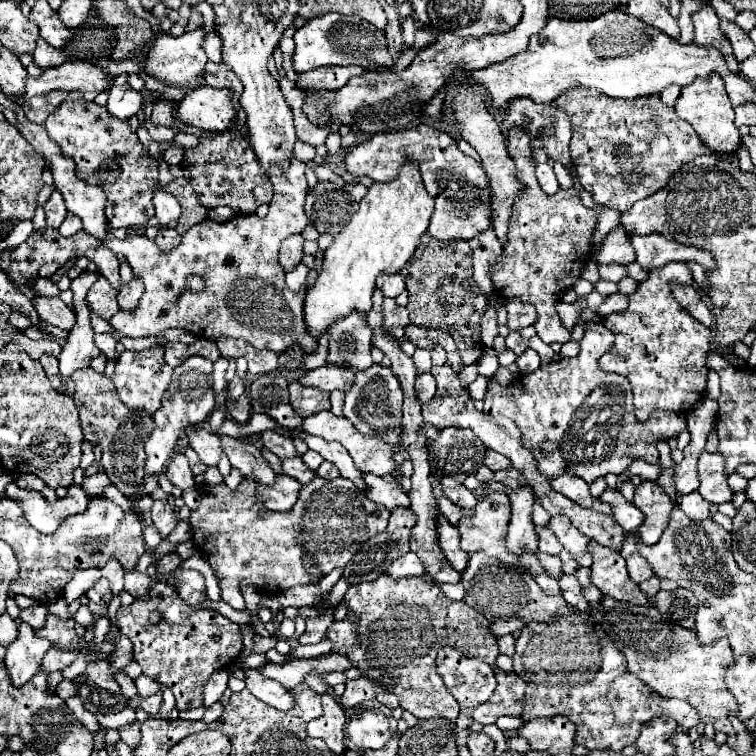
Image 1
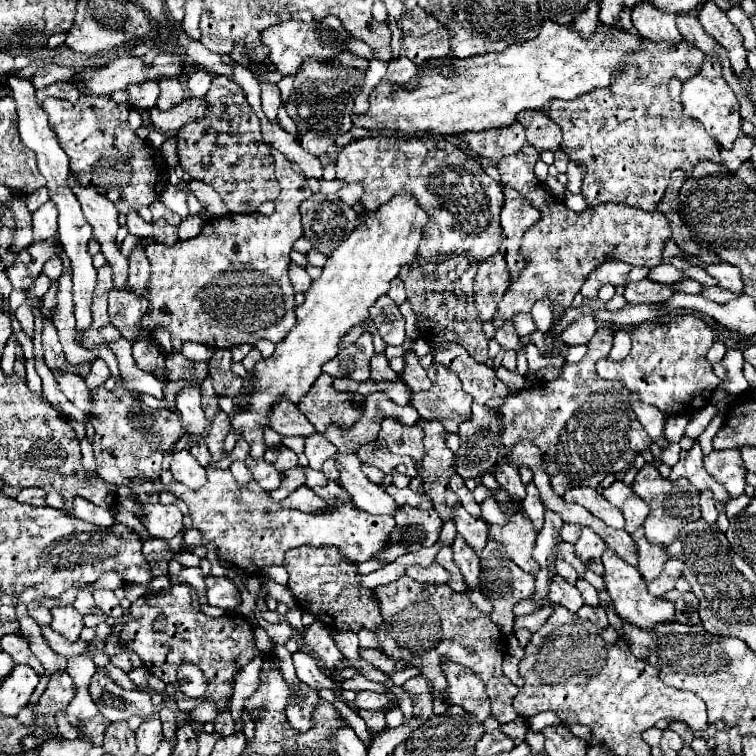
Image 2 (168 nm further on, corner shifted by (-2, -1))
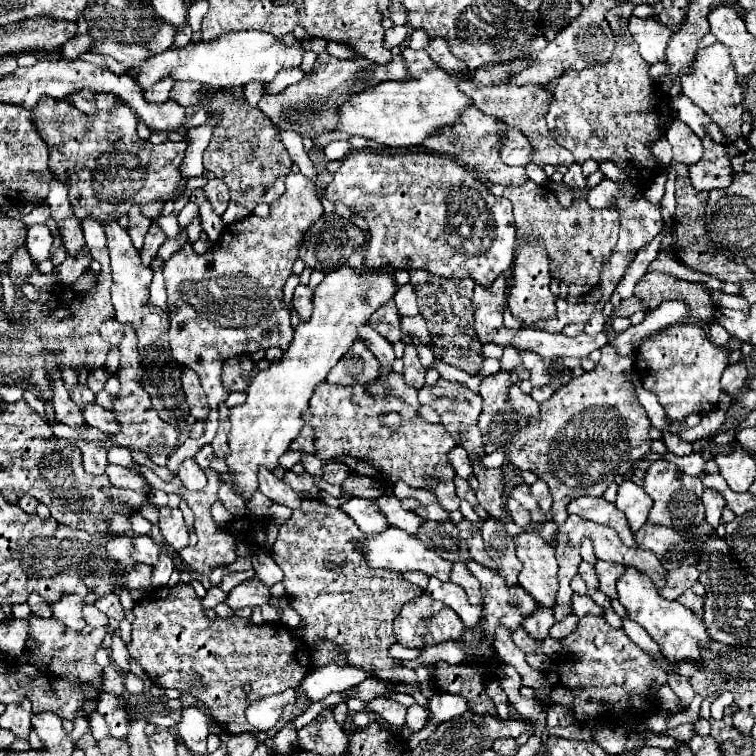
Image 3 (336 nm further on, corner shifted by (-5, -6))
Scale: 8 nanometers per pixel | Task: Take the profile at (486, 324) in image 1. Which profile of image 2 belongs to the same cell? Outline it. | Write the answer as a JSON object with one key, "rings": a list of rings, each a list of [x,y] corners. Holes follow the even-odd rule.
{"rings":[[[507,322],[501,330],[497,330],[495,340],[497,340],[497,342],[505,348],[505,350],[515,350],[515,352],[521,352],[521,350],[525,348],[525,344],[521,344],[519,334],[515,332],[515,328],[513,328],[513,324],[511,324],[511,322]]]}

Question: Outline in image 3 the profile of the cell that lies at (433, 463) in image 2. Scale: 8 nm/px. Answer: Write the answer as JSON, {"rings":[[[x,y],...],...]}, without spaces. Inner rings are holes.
{"rings":[[[328,381],[316,387],[310,399],[310,407],[304,413],[304,421],[314,427],[316,455],[320,459],[346,463],[350,471],[384,483],[402,479],[410,487],[426,487],[450,513],[450,521],[454,525],[464,519],[454,487],[456,471],[448,461],[448,453],[456,447],[456,443],[442,423],[426,423],[422,417],[418,417],[414,407],[408,407],[398,397],[372,397],[366,395],[364,387],[360,385],[332,385]],[[366,399],[390,399],[390,411],[396,411],[402,417],[402,425],[396,432],[391,433],[386,425],[380,425],[380,413],[366,411]]]}

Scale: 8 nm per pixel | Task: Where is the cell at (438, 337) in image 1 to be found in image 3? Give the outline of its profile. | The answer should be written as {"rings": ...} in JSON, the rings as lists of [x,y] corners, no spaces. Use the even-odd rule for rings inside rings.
{"rings":[[[512,385],[512,387],[510,387],[510,391],[508,391],[508,403],[510,403],[520,415],[524,415],[524,417],[534,417],[534,415],[538,415],[538,411],[540,411],[540,405],[538,405],[530,395],[524,395],[518,385]]]}

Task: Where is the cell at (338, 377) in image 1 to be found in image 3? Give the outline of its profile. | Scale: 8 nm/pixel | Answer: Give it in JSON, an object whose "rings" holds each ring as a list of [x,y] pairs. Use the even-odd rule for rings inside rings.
{"rings":[[[390,373],[388,377],[378,377],[376,381],[372,381],[366,391],[370,395],[398,395],[406,405],[412,405],[412,407],[420,407],[418,399],[416,399],[416,389],[408,387],[404,383],[404,377],[400,373]]]}

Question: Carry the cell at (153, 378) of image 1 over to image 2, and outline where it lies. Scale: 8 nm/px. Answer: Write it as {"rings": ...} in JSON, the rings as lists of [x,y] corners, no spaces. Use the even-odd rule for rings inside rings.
{"rings":[[[143,338],[133,344],[133,358],[141,370],[147,370],[151,374],[157,374],[159,378],[165,378],[165,368],[163,368],[165,356],[159,352],[159,348],[151,338]]]}

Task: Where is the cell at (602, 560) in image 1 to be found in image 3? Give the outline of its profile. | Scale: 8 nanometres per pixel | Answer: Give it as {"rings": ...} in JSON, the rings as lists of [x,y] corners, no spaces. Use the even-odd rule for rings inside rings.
{"rings":[[[626,567],[624,575],[620,575],[616,587],[618,587],[618,601],[628,611],[628,617],[648,631],[648,635],[658,643],[662,655],[668,661],[672,661],[672,663],[684,661],[684,659],[698,661],[700,651],[698,651],[696,641],[700,641],[702,645],[710,643],[710,637],[706,635],[706,627],[704,627],[702,619],[698,619],[688,607],[680,605],[678,601],[668,601],[668,599],[660,597],[658,589],[652,585],[652,581],[634,567]]]}

